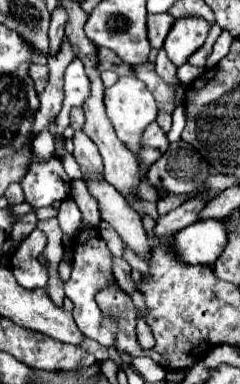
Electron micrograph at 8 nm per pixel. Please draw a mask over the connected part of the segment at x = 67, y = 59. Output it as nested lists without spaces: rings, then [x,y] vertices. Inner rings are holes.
[[[63,37],[61,53],[57,53],[57,57],[47,57],[49,83],[47,83],[45,91],[39,93],[41,107],[35,115],[35,123],[33,123],[33,129],[31,129],[33,135],[39,133],[41,129],[45,129],[49,125],[49,121],[53,117],[57,117],[57,113],[61,111],[61,105],[63,105],[63,71],[75,57],[77,55],[75,55],[67,37]]]

